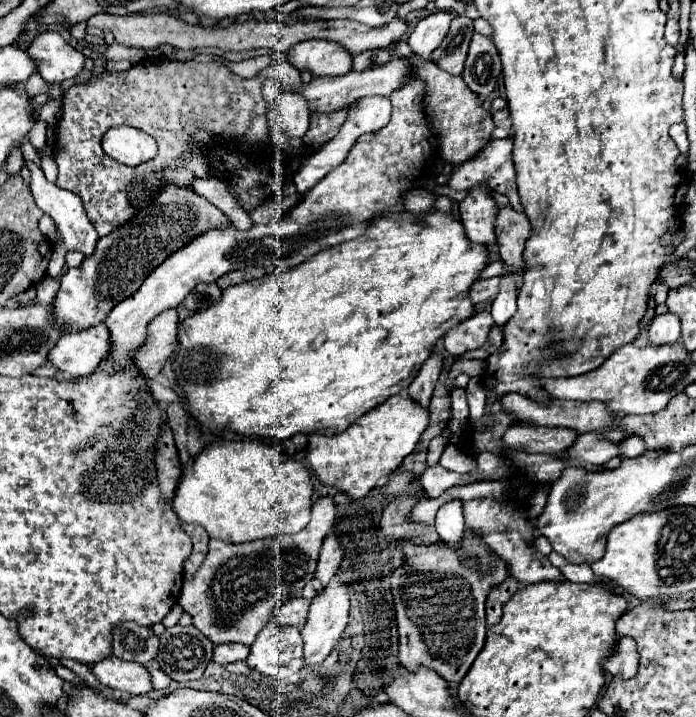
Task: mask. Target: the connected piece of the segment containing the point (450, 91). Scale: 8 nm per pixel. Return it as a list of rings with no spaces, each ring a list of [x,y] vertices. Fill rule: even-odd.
[[[407,42],[395,44],[395,54],[399,58],[405,58],[407,62],[413,62],[415,64],[415,78],[427,82],[425,110],[429,114],[431,128],[439,134],[439,140],[441,140],[439,152],[441,152],[441,158],[445,162],[449,162],[451,166],[461,166],[461,162],[467,162],[469,158],[473,158],[473,154],[477,154],[477,150],[481,150],[481,146],[485,146],[485,142],[491,142],[491,132],[495,128],[493,112],[483,108],[483,102],[479,100],[479,96],[473,94],[469,90],[469,86],[465,86],[461,76],[445,74],[435,64],[425,62],[423,58],[417,58],[411,52]]]

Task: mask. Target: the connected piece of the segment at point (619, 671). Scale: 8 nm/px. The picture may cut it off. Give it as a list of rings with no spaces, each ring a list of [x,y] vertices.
[[[627,636],[619,638],[615,654],[605,660],[605,670],[613,676],[621,676],[629,680],[637,674],[637,668],[639,668],[639,652],[635,640]]]

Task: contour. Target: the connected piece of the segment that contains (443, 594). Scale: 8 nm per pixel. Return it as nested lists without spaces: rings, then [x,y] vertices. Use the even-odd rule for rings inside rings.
[[[465,532],[459,546],[443,542],[435,546],[415,546],[401,542],[401,548],[407,562],[391,576],[399,626],[399,662],[407,670],[427,666],[451,686],[459,686],[485,642],[487,592],[507,578],[507,566],[473,532]],[[463,552],[471,556],[469,566],[461,566],[459,562]],[[477,566],[481,566],[481,570],[475,570]]]

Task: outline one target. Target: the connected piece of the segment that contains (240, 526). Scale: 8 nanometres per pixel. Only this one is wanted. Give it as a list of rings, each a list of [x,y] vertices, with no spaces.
[[[219,440],[203,448],[203,452],[193,460],[193,470],[181,476],[173,498],[173,510],[183,522],[203,526],[211,538],[239,544],[299,532],[311,518],[311,496],[313,482],[309,470],[291,458],[283,446],[271,446],[259,440]]]

